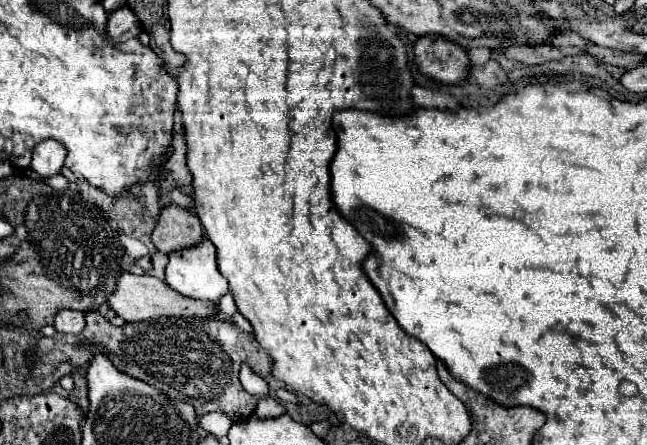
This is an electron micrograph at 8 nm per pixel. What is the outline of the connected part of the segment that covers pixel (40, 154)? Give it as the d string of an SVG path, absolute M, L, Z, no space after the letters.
M54 139L40 141L34 147L30 169L42 177L52 177L62 169L64 157L66 157L66 149L58 141L54 141Z

